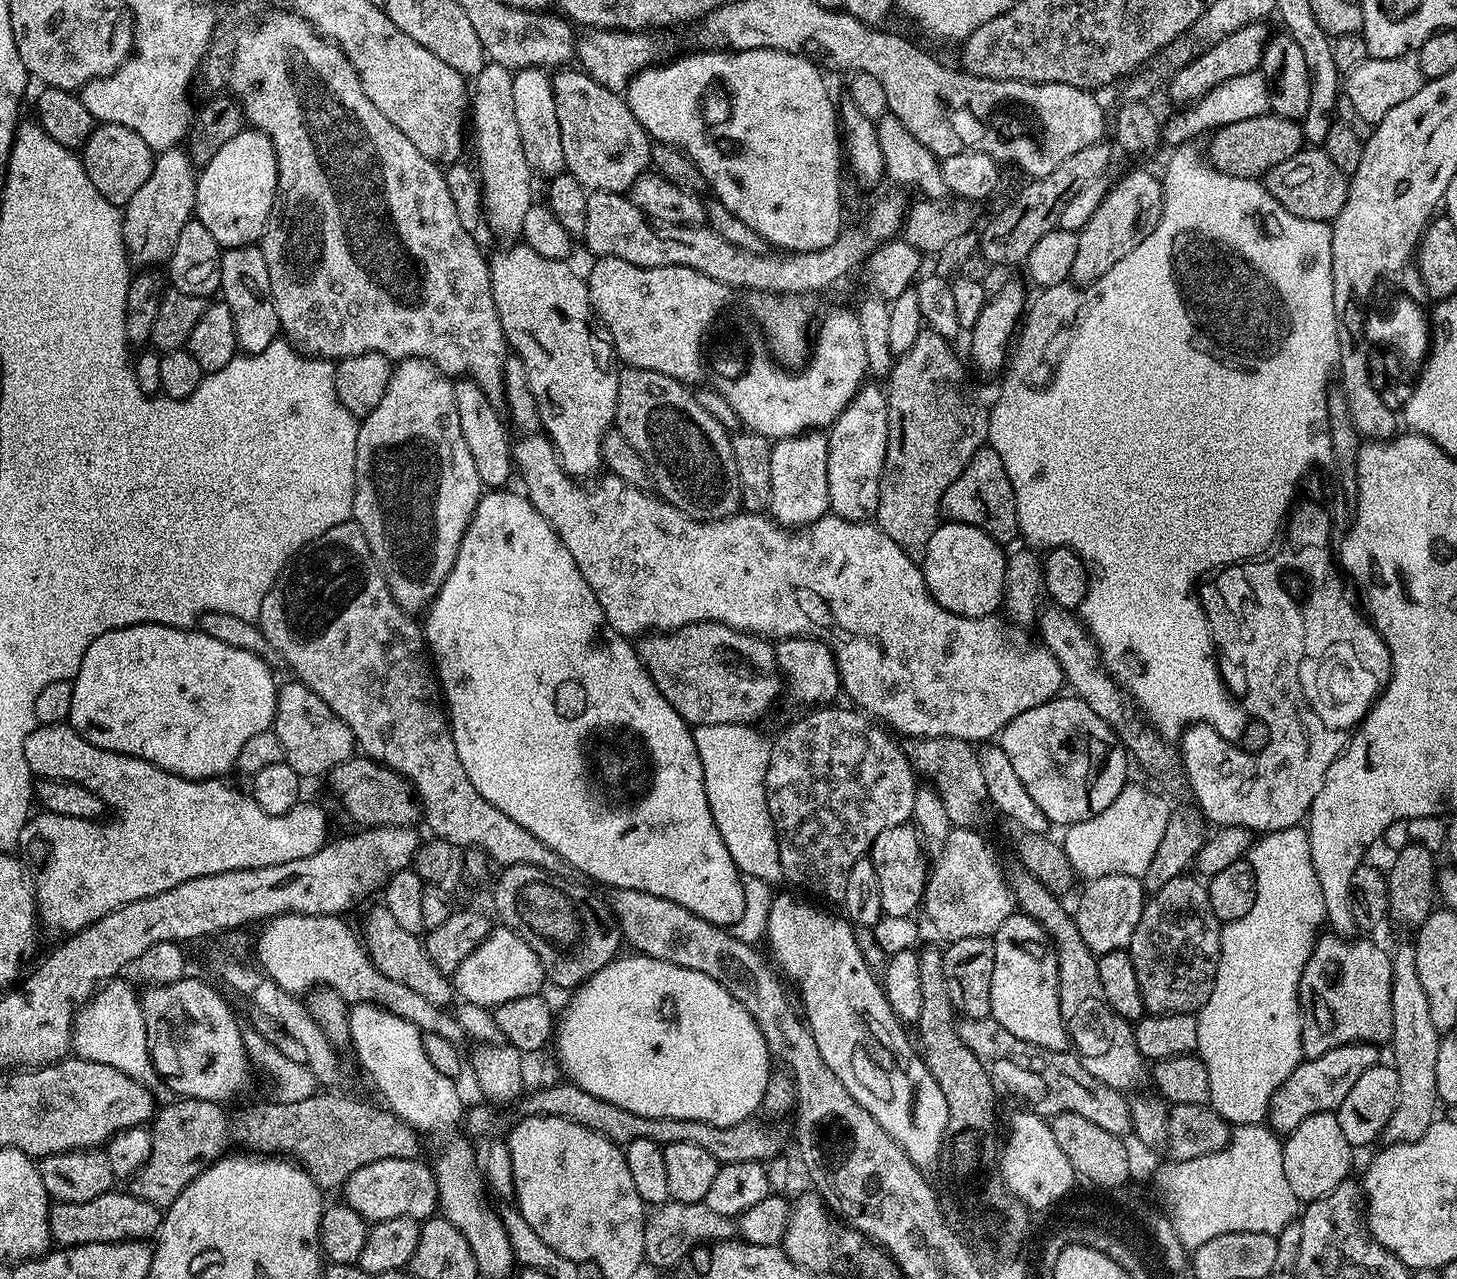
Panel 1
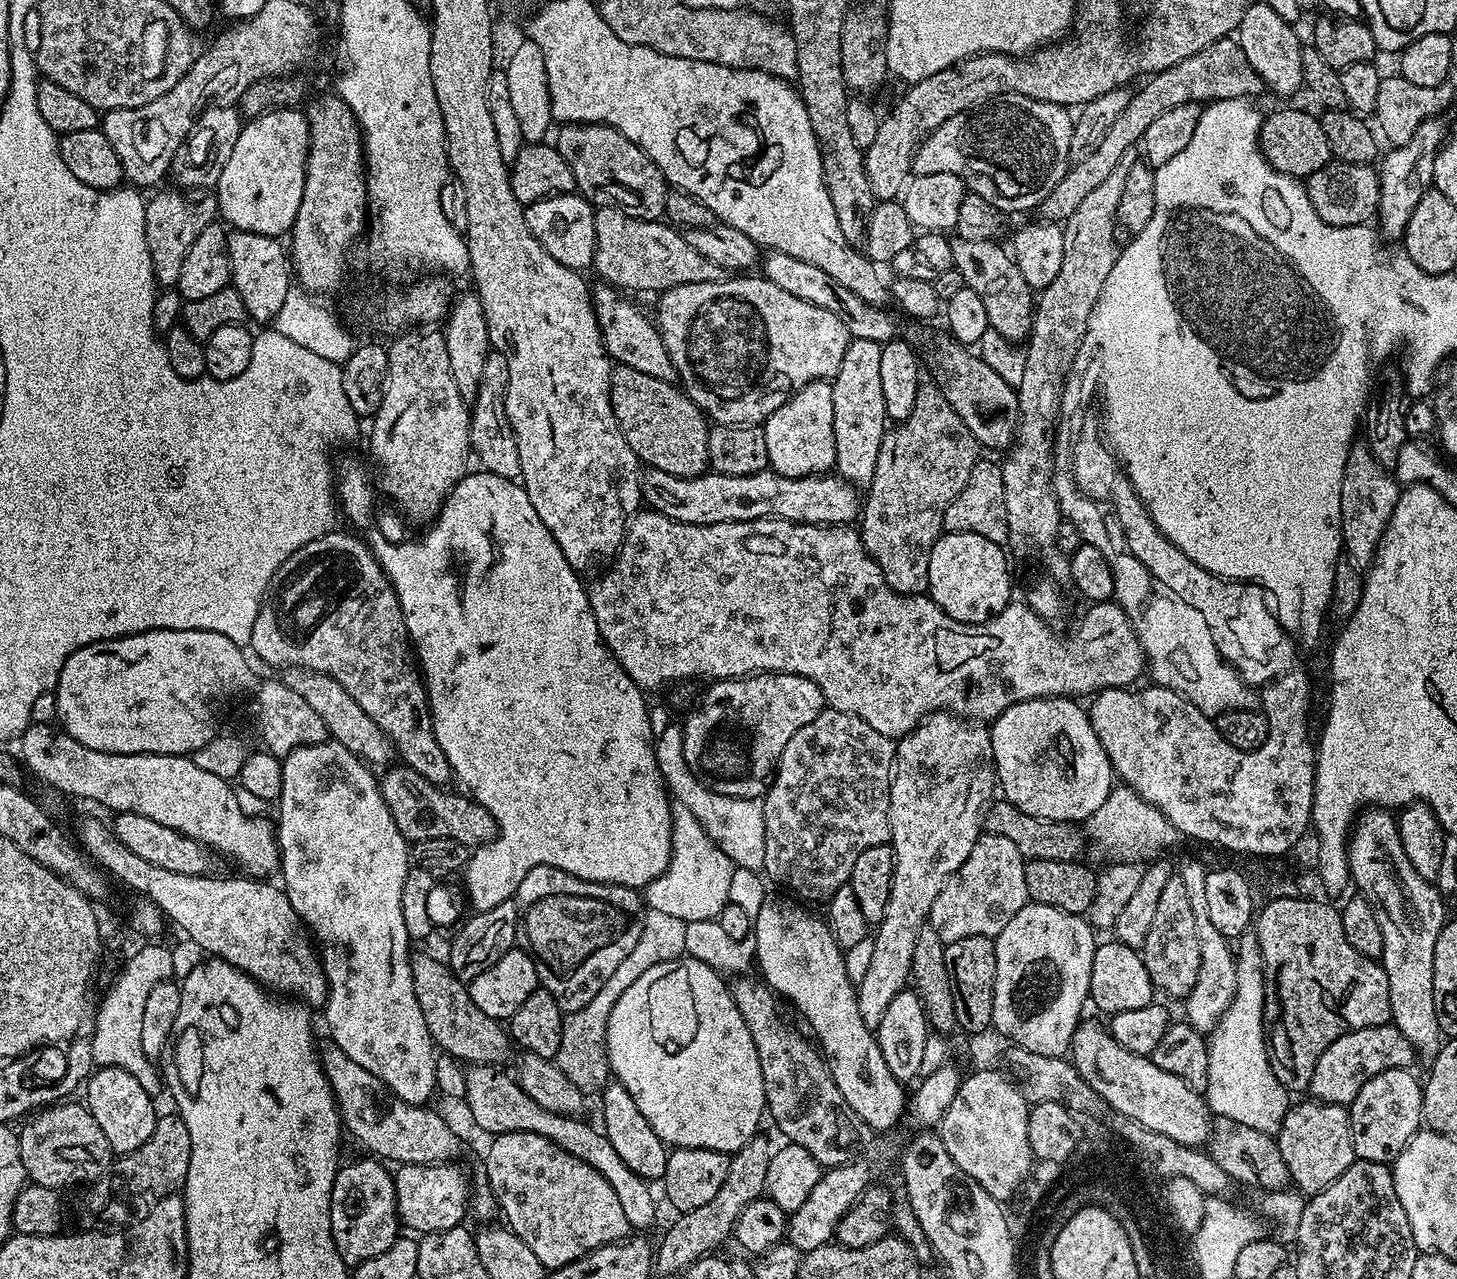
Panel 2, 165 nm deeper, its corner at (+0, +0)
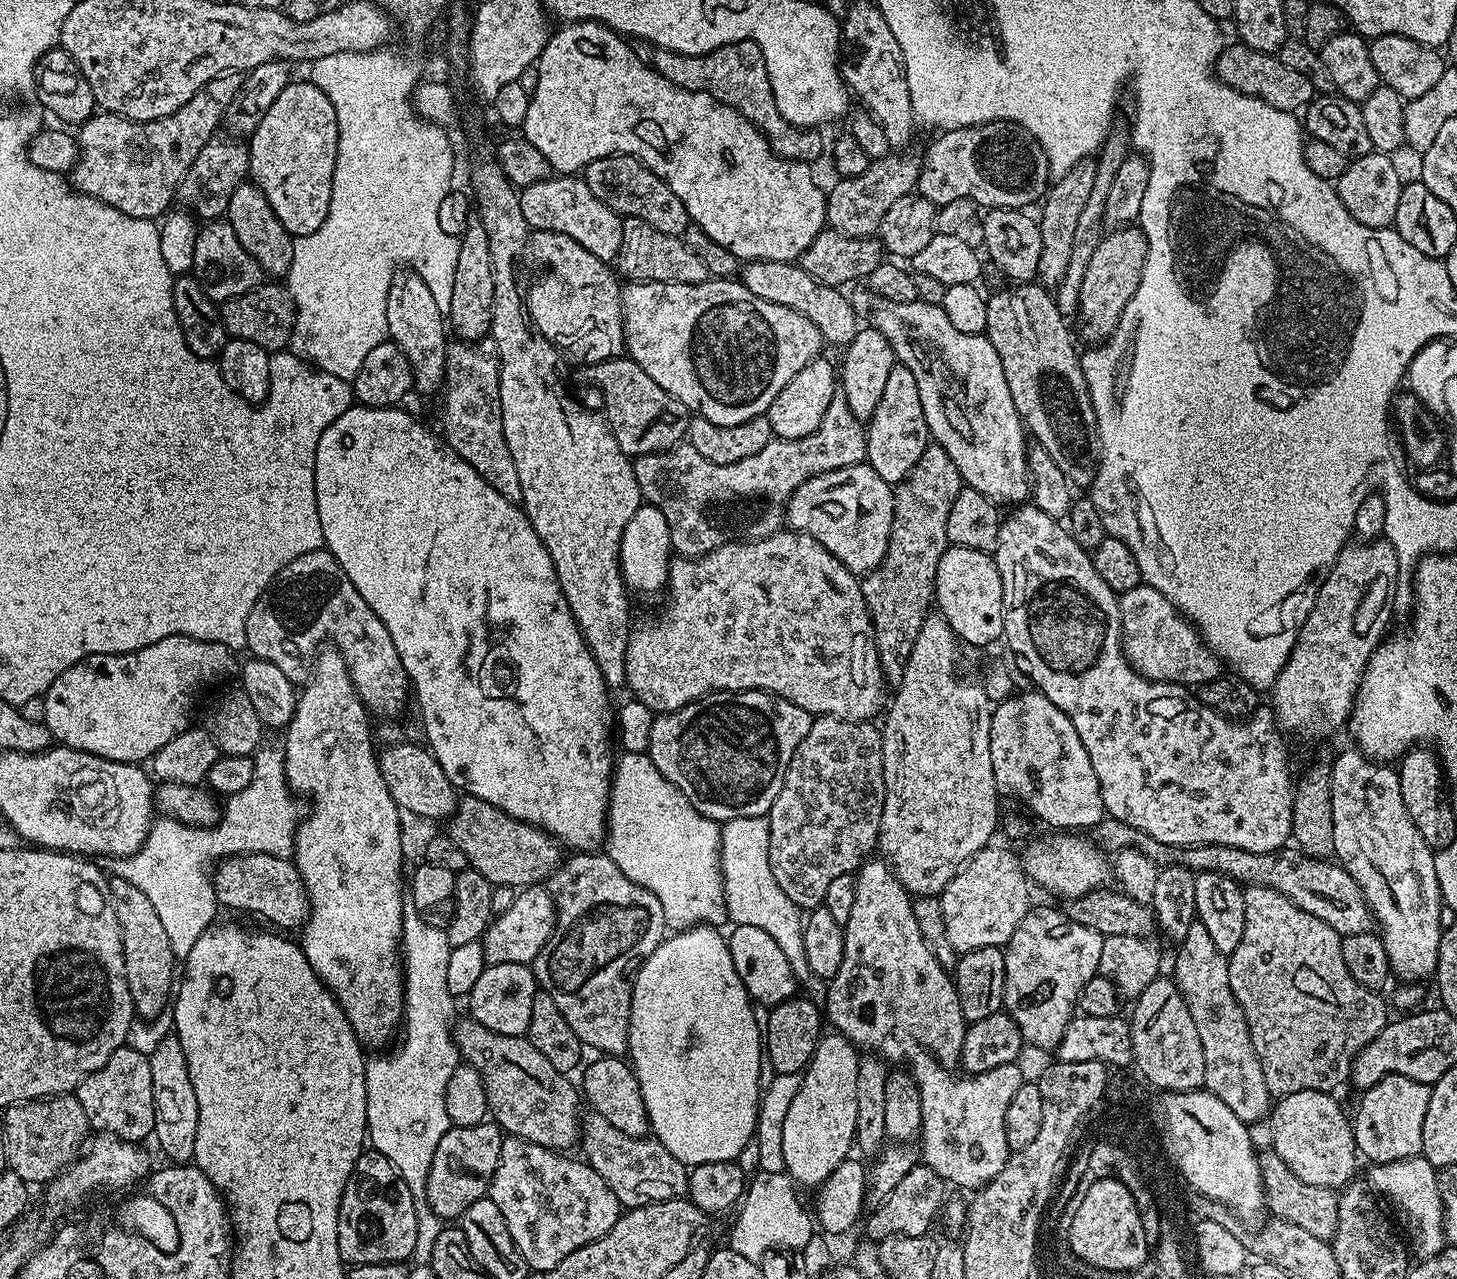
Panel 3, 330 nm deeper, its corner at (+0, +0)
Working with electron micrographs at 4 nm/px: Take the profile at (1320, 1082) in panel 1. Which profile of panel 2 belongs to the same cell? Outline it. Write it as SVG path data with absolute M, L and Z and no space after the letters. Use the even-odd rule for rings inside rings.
M1391 1022L1354 1030L1330 1042L1330 1046L1318 1058L1311 1076L1306 1081L1306 1087L1312 1091L1313 1101L1348 1106L1358 1094L1358 1090L1362 1090L1362 1086L1370 1082L1370 1078L1382 1074L1388 1068L1411 1069L1412 1060L1416 1059L1416 1051L1410 1046L1410 1042L1406 1042L1406 1038Z

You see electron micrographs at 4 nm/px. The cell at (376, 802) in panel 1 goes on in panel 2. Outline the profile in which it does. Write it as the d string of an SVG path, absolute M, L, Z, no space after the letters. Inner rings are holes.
M392 766L379 777L380 793L398 826L398 830L409 842L428 839L453 839L469 850L475 850L482 844L496 839L498 829L496 819L471 795L455 796L447 792L447 787L432 784L422 774L407 766Z

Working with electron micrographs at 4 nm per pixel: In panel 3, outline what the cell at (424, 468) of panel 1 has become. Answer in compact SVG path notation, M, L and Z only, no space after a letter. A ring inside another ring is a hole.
M397 270L393 274L386 298L386 322L391 343L398 345L410 362L415 391L439 393L444 382L446 313L438 310L430 286L417 272Z

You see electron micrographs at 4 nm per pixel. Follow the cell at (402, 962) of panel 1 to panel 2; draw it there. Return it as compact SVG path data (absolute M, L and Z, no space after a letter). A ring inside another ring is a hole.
M415 957L412 960L412 977L418 1006L422 1006L422 1018L426 1018L432 1043L441 1053L468 1066L503 1065L503 1060L508 1056L509 1033L502 1027L501 1021L491 1020L486 1014L482 1014L482 1010L478 1010L478 1006L474 1006L468 993L468 984L455 976L443 959Z

